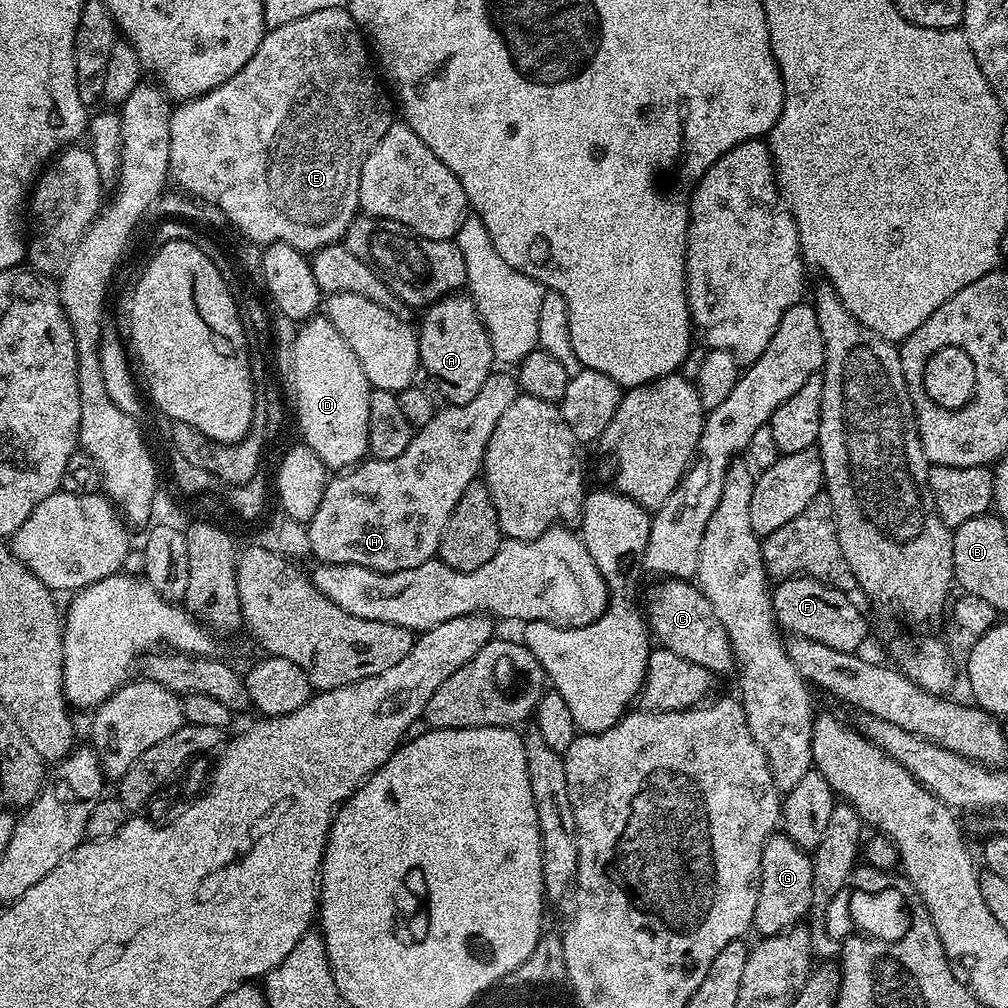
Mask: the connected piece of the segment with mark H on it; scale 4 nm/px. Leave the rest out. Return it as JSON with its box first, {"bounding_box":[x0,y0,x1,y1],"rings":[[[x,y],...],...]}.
{"bounding_box":[306,370,521,572],"rings":[[[494,370],[488,375],[486,382],[482,382],[482,390],[478,390],[478,394],[474,394],[474,398],[470,398],[470,402],[448,404],[444,406],[441,412],[440,409],[433,411],[430,422],[426,422],[426,426],[415,429],[410,446],[406,446],[406,450],[402,450],[402,454],[398,454],[398,458],[386,458],[385,460],[368,458],[347,470],[341,471],[339,474],[333,475],[326,486],[326,494],[322,494],[322,503],[319,504],[314,518],[310,518],[310,522],[306,526],[310,538],[311,555],[313,557],[317,556],[315,559],[322,564],[366,566],[375,572],[410,570],[414,566],[422,566],[422,562],[433,559],[440,551],[440,539],[454,506],[458,506],[458,498],[462,498],[466,486],[473,484],[477,477],[481,475],[484,467],[484,451],[490,442],[490,434],[494,434],[494,426],[498,426],[498,418],[502,418],[502,414],[506,414],[508,407],[514,406],[516,397],[519,395],[521,395],[521,390],[519,384],[516,383],[515,375],[508,370]]]}

